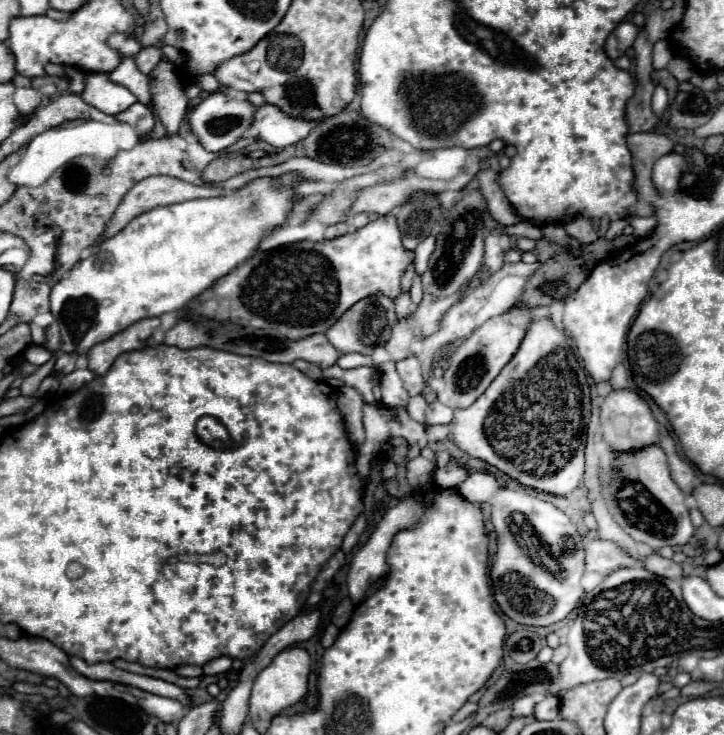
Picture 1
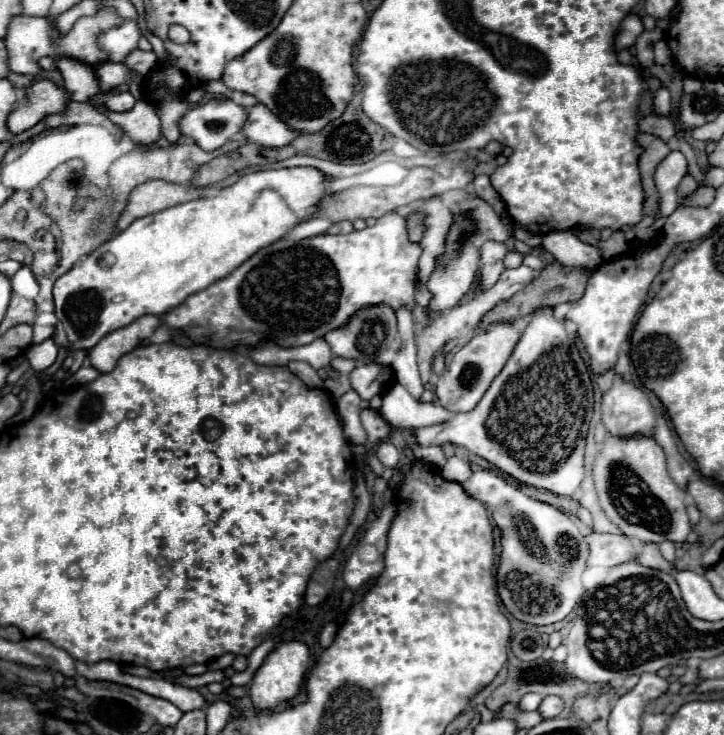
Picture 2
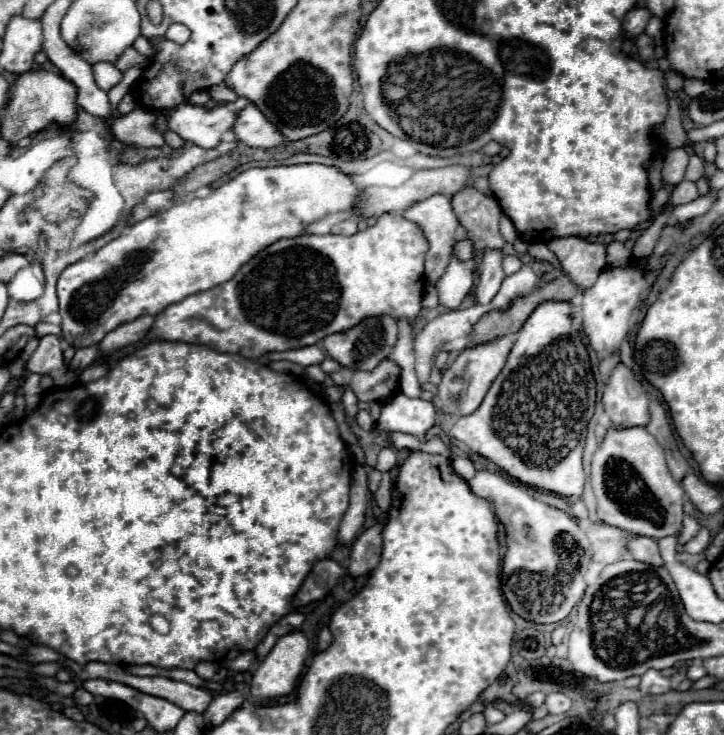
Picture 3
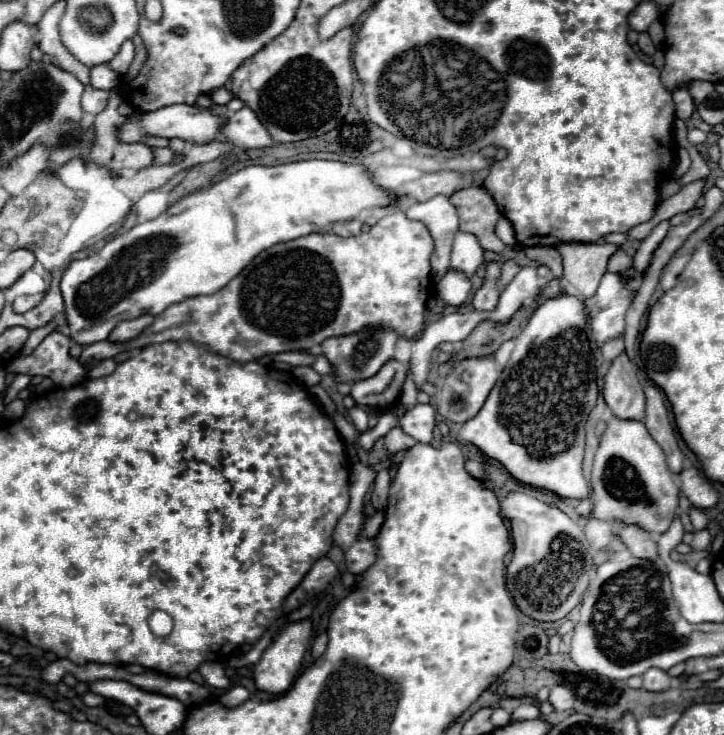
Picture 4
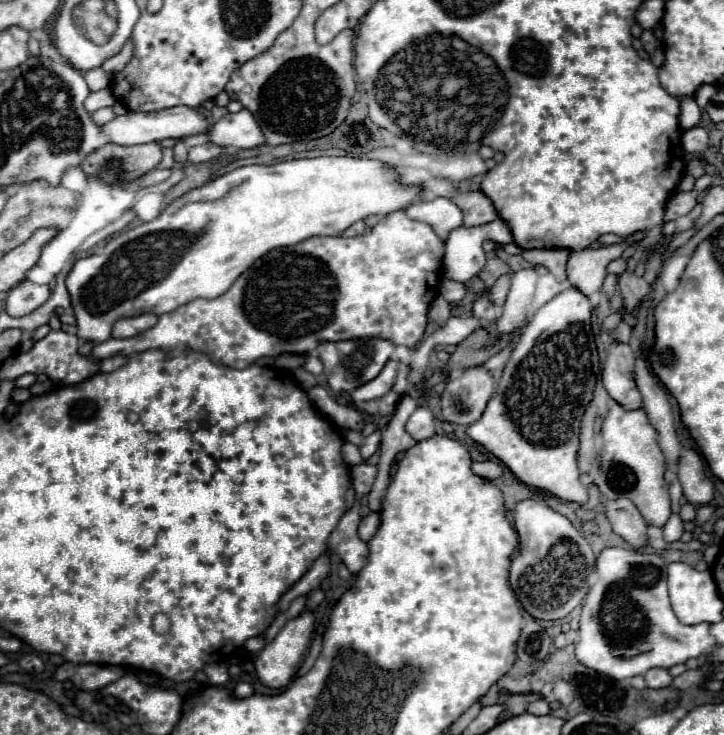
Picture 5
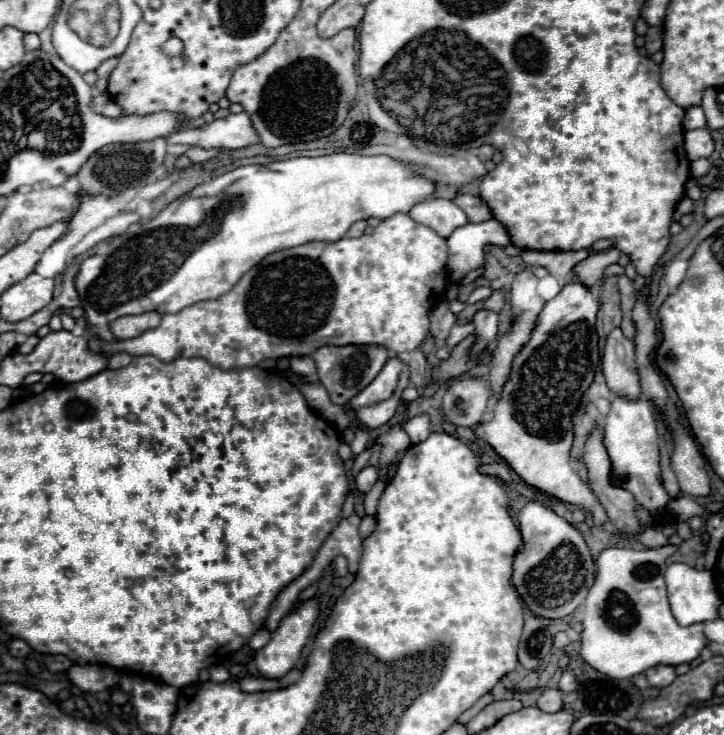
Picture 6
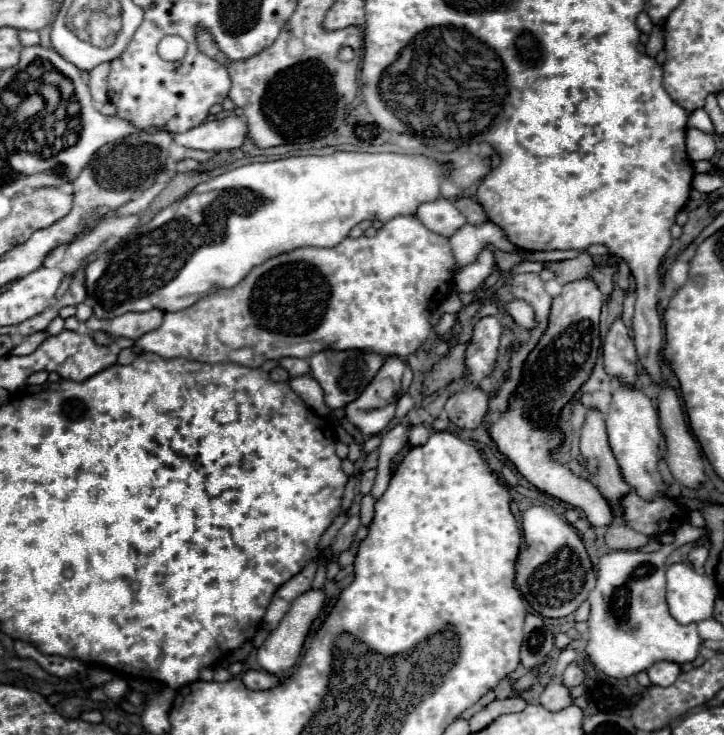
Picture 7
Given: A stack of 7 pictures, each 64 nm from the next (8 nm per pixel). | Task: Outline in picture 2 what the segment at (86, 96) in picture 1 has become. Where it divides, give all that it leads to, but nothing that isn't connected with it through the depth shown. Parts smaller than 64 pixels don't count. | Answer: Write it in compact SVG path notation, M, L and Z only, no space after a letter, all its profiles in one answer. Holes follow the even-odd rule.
M104 92L100 96L100 104L108 106L114 112L126 112L136 104L136 98L130 92L122 92L122 94L114 94L114 92Z

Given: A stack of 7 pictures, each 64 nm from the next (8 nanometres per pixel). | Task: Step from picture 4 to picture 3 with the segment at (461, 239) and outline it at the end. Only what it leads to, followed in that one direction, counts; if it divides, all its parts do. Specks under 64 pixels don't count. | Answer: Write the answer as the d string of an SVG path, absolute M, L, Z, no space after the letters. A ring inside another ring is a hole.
M462 238L462 240L456 240L456 244L454 244L454 256L458 258L458 260L462 260L462 262L466 262L466 260L472 260L474 256L476 256L476 248L474 248L474 242L470 240L470 238Z

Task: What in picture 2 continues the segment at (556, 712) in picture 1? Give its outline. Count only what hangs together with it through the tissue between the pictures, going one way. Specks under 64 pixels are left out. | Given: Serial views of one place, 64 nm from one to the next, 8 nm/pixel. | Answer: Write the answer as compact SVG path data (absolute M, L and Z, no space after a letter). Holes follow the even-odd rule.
M546 696L538 710L544 718L556 718L556 716L562 714L564 708L566 708L566 702L560 696Z

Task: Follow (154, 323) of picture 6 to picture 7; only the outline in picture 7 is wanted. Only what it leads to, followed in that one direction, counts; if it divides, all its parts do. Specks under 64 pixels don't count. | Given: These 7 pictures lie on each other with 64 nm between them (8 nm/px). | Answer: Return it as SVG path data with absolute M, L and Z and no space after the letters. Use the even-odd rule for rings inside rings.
M148 310L148 312L126 312L124 316L100 320L92 316L86 321L89 330L104 331L112 336L124 338L140 338L150 330L156 330L162 324L164 312L162 310Z

